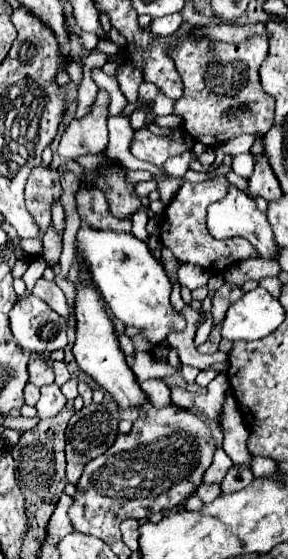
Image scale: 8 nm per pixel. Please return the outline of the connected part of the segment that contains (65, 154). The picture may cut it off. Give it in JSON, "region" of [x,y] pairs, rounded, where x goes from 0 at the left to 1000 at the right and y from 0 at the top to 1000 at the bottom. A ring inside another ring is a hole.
{"region":[[[347,161],[319,200],[278,215],[271,211],[250,215],[250,222],[229,229],[222,243],[201,258],[201,268],[194,268],[215,284],[212,309],[226,308],[226,292],[236,288],[260,288],[299,275],[361,275],[368,272],[375,186],[382,186],[382,172],[361,161]]]}

